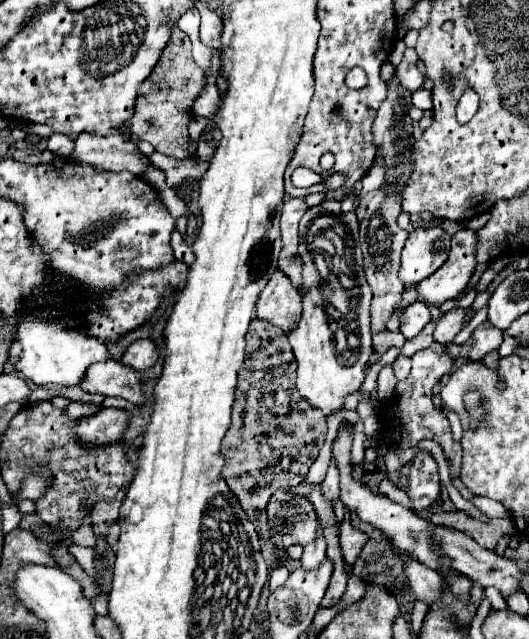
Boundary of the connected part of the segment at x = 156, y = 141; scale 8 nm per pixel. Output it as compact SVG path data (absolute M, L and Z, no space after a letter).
M177 24L171 26L171 36L167 46L163 48L157 66L153 68L151 76L141 82L139 94L137 94L137 104L135 104L135 114L133 114L133 124L131 124L131 134L135 140L147 140L149 144L155 146L157 152L165 156L173 156L179 160L189 158L189 132L187 126L193 118L193 100L199 96L203 88L205 76L203 70L197 66L197 62L191 56L191 40L189 36L179 30Z

